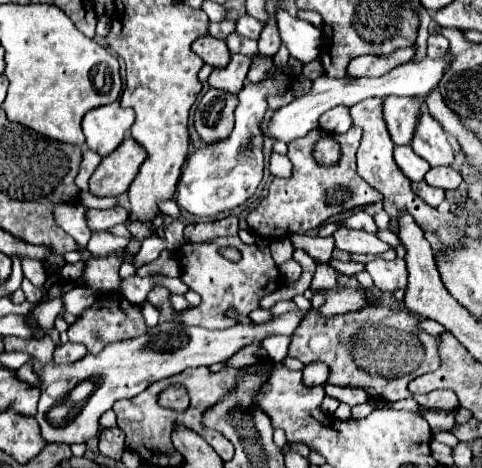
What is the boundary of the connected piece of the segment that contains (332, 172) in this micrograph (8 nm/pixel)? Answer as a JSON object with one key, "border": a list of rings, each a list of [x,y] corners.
{"border":[[[351,127],[347,133],[335,135],[335,141],[341,147],[341,159],[337,161],[337,165],[321,165],[313,157],[317,137],[321,137],[321,131],[313,129],[305,137],[289,143],[287,155],[293,163],[293,175],[289,179],[273,179],[267,197],[255,211],[247,215],[249,229],[255,235],[259,233],[265,239],[277,239],[287,237],[289,233],[307,233],[323,225],[329,217],[339,215],[341,211],[351,211],[383,199],[381,193],[377,193],[377,189],[363,181],[363,177],[359,177],[355,171],[355,153],[361,141],[361,129]]]}

